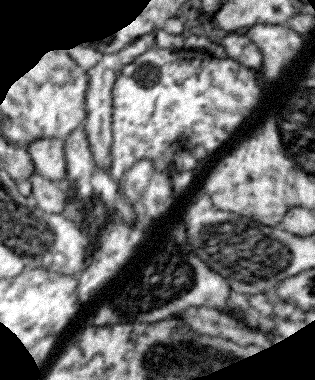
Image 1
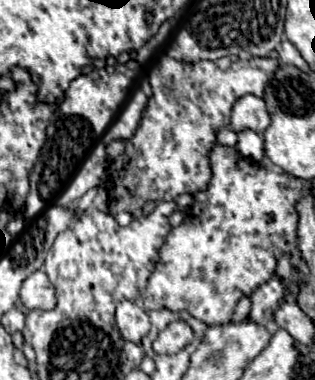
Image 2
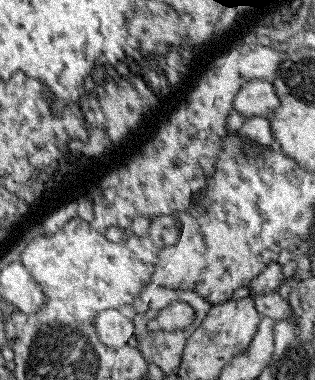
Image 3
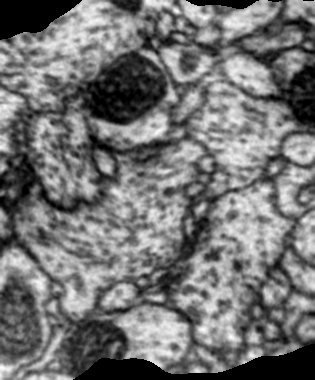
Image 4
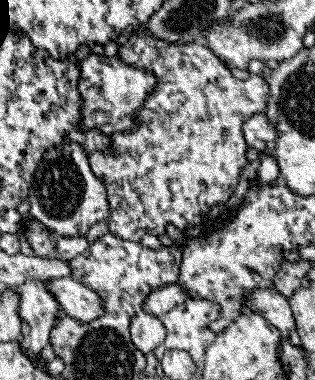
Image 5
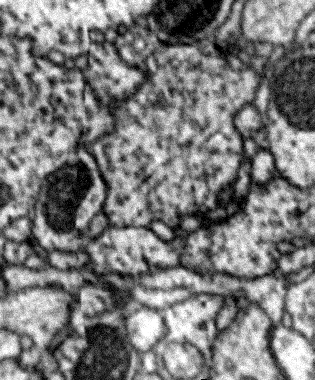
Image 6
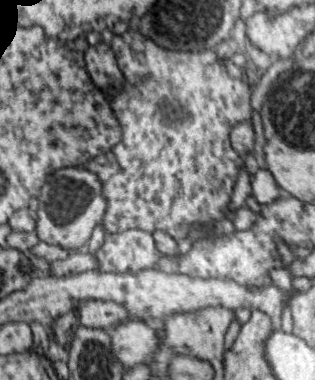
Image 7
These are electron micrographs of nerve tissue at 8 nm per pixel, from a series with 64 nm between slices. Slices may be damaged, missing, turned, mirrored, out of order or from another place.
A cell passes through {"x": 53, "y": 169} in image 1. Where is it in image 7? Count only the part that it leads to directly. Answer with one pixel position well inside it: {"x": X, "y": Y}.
{"x": 242, "y": 138}

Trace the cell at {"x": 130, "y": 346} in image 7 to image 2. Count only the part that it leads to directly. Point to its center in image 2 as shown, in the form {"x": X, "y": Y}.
{"x": 132, "y": 322}

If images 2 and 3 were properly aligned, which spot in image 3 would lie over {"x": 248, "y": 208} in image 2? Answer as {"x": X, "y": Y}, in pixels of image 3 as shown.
{"x": 253, "y": 201}

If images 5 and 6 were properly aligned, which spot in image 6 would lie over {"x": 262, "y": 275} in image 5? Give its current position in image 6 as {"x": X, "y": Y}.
{"x": 263, "y": 267}

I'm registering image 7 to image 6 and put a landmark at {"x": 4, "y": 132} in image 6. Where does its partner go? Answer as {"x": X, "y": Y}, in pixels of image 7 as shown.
{"x": 0, "y": 125}

